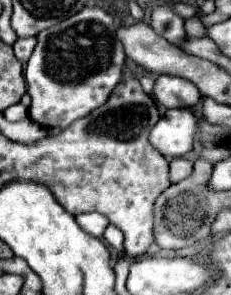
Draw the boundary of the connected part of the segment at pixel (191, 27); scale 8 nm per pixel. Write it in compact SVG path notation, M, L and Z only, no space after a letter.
M197 17L185 21L185 31L187 31L189 37L203 37L205 35L205 27Z

